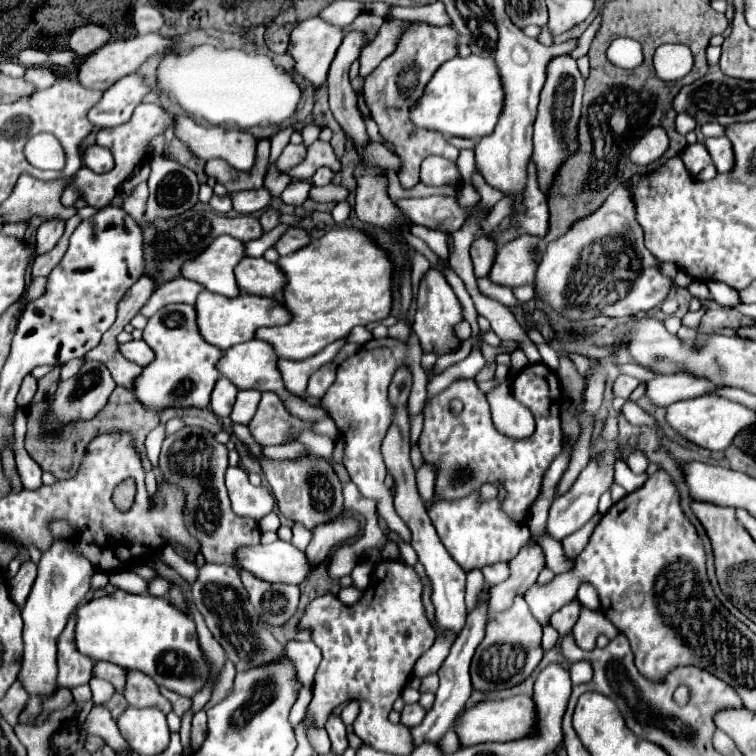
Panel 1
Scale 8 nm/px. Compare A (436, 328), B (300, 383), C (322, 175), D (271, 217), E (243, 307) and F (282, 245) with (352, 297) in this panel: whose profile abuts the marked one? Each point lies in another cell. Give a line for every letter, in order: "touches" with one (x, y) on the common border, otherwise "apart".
A: apart
B: touches (313, 355)
C: apart
D: apart
E: touches (276, 325)
F: touches (298, 250)

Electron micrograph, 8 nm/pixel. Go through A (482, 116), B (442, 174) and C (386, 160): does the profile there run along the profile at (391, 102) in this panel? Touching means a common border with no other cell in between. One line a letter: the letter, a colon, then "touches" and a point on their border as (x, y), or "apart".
A: touches (421, 95)
B: touches (431, 155)
C: touches (401, 161)

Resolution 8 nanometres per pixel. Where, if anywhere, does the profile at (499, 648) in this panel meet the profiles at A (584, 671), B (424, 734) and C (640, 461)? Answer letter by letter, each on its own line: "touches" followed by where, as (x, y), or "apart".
A: apart
B: touches (473, 655)
C: apart

